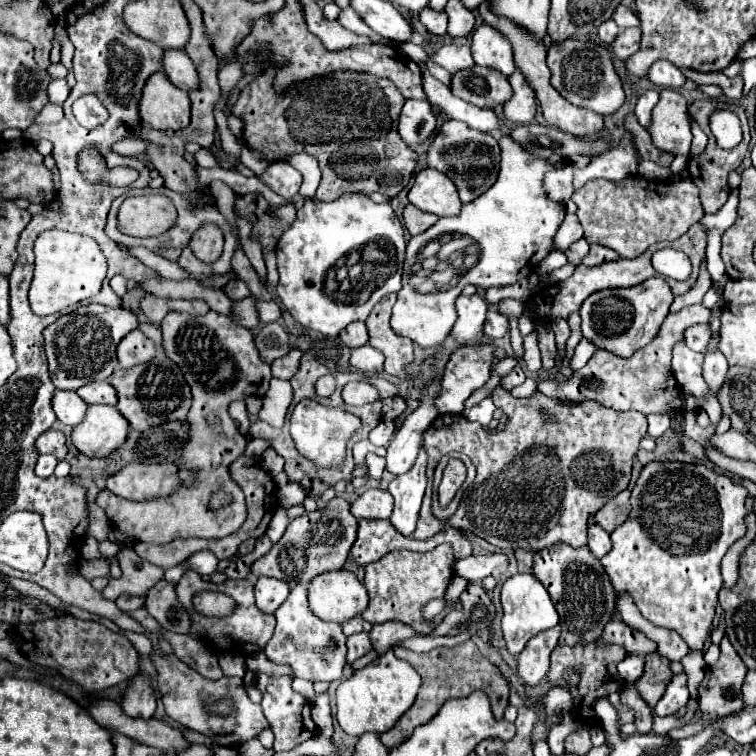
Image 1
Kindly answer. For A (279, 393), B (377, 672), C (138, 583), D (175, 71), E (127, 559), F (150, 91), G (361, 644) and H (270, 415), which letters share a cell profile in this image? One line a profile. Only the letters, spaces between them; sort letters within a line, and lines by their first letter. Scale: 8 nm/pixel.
A H
B
C E
D
F
G

